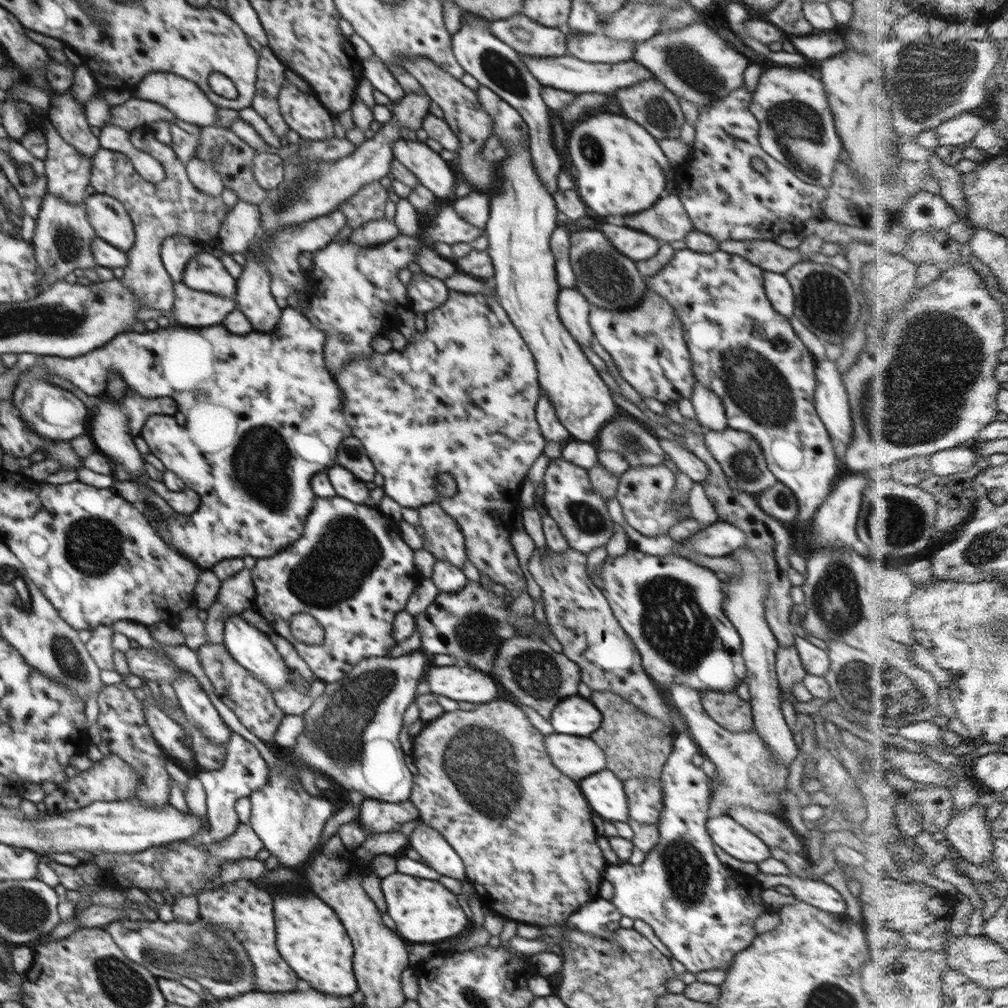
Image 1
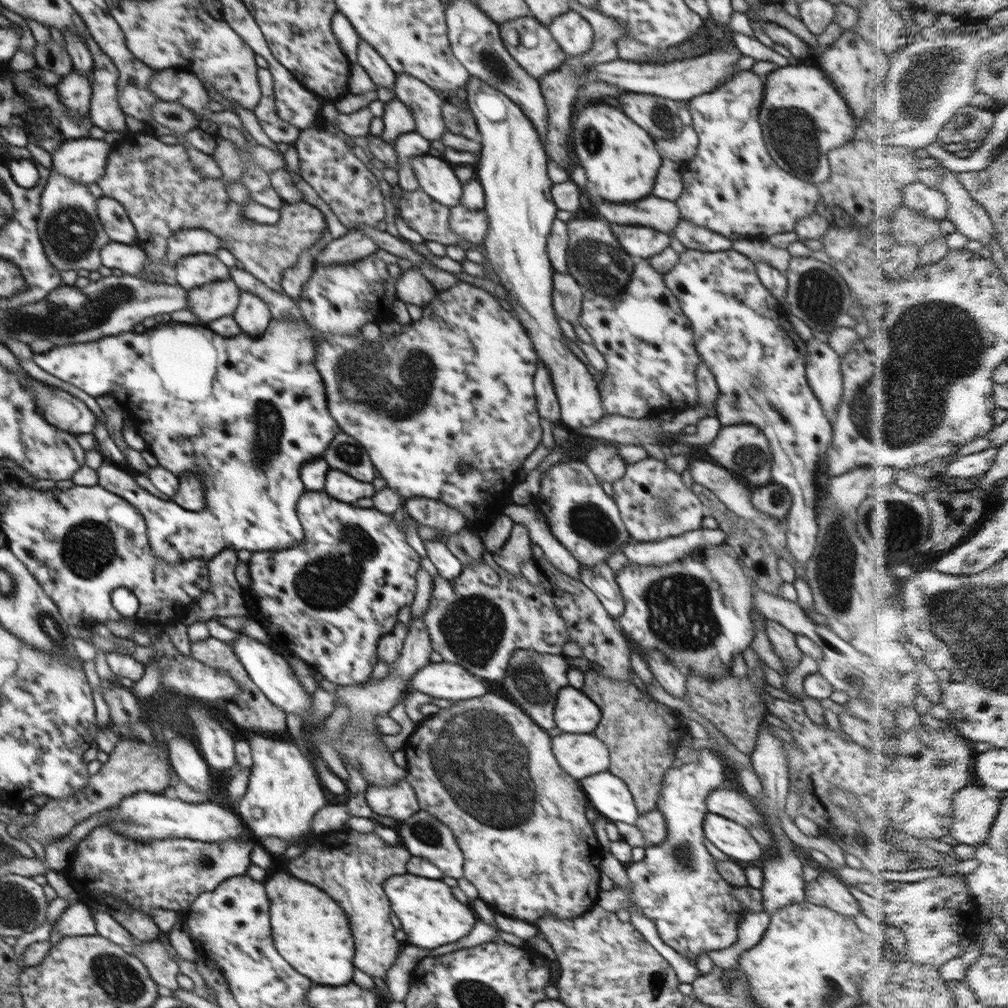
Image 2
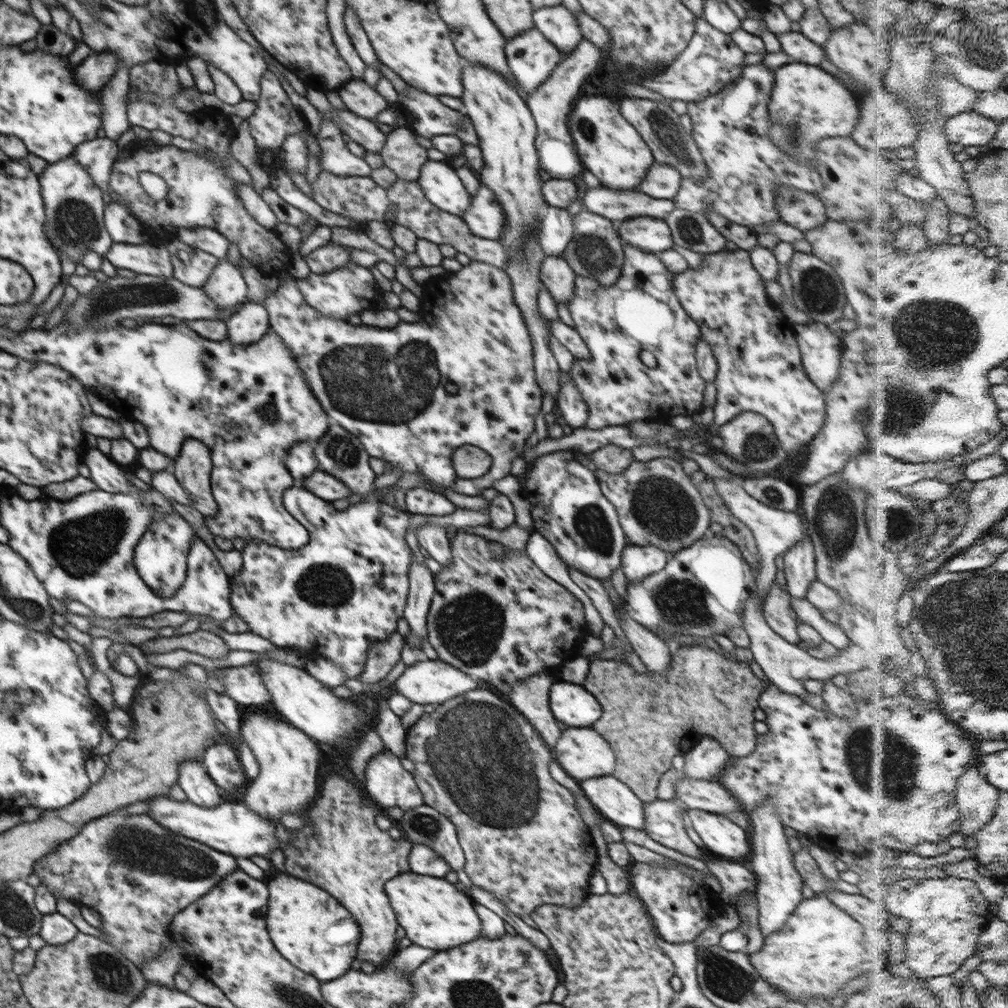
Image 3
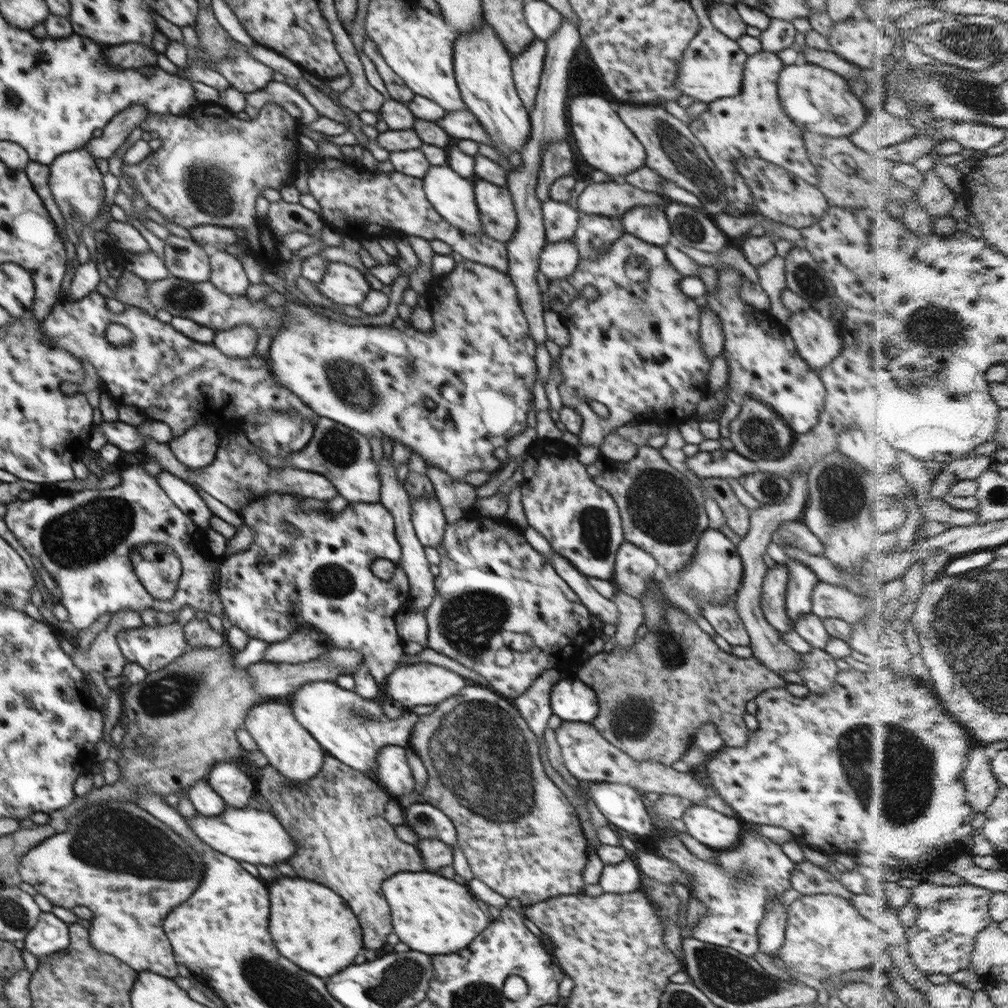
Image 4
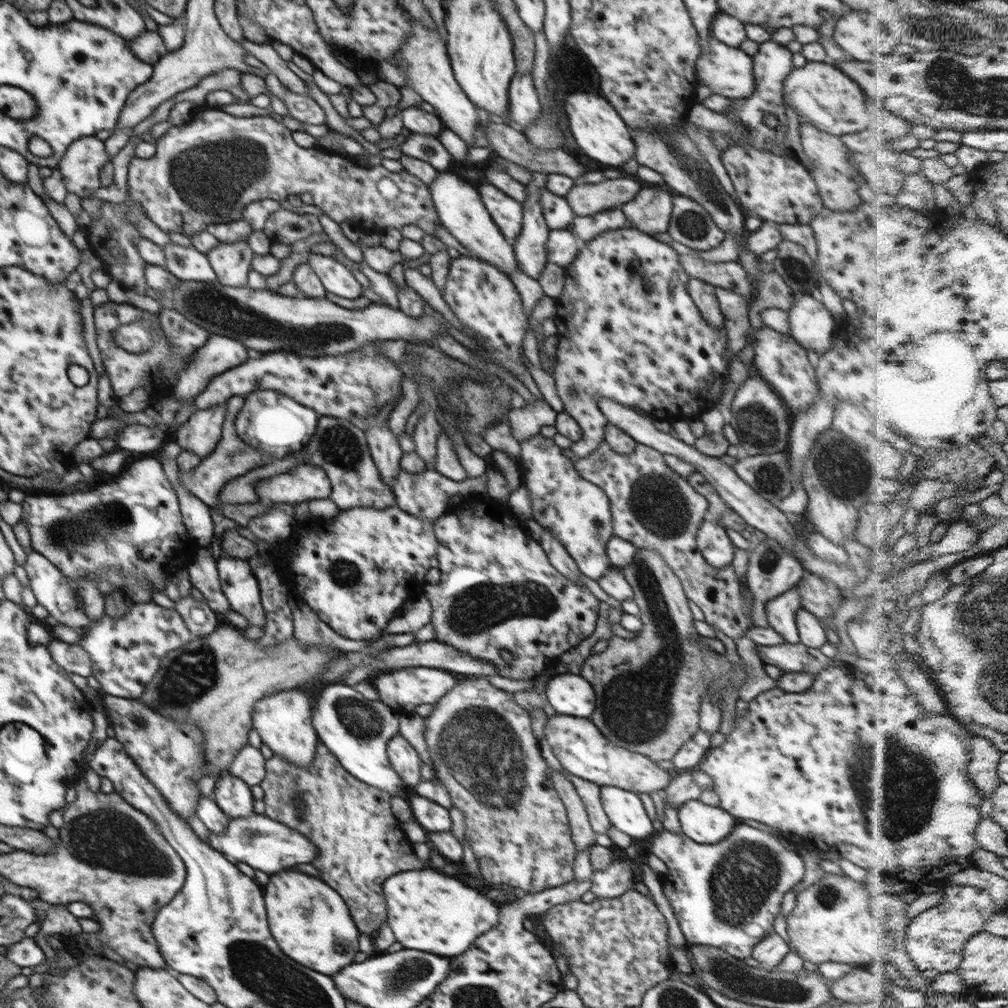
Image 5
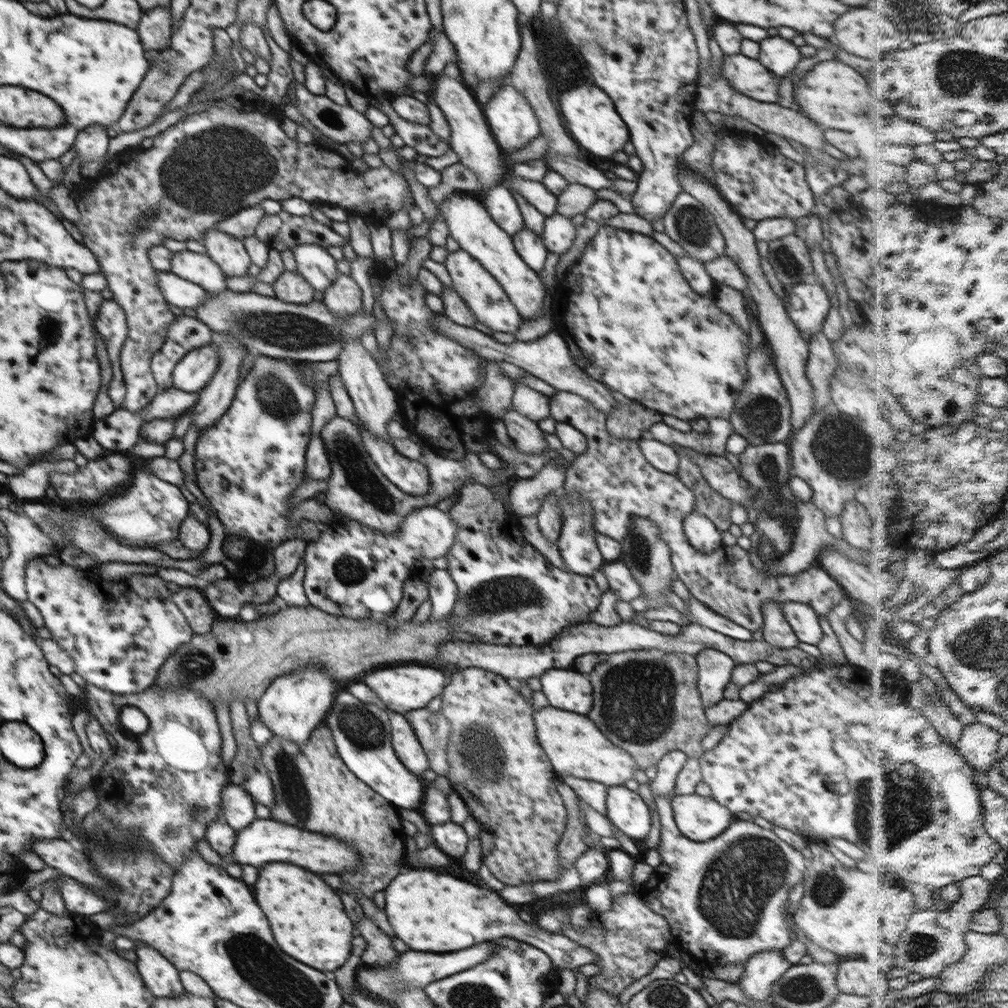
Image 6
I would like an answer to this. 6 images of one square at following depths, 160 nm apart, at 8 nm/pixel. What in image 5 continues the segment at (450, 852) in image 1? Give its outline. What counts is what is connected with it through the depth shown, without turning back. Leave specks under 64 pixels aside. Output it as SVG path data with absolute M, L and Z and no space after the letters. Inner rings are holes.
M414 796L409 804L413 812L413 818L422 823L422 828L429 834L432 832L448 832L452 826L449 810L438 804L420 797Z

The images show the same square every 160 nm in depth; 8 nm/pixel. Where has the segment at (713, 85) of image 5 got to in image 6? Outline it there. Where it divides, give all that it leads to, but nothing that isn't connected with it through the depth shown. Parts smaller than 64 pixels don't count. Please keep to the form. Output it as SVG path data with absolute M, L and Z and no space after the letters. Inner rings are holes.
M744 54L724 55L723 58L722 77L734 91L757 102L779 104L782 79L774 77L757 59L748 58Z

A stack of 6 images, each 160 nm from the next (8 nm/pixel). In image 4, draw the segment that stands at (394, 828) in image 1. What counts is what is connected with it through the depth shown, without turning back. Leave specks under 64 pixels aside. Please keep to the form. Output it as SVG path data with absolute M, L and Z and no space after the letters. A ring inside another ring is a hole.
M390 745L382 747L377 754L376 783L394 799L414 792L416 781L406 762L406 747Z

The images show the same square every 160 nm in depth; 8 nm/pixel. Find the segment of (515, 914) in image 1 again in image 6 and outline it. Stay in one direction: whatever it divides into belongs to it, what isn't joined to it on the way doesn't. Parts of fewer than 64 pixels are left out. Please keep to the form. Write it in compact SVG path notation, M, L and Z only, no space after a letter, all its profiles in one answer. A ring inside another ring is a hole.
M475 667L456 670L452 676L448 674L442 700L439 712L451 726L446 751L449 764L447 778L482 830L495 836L484 864L495 878L508 886L557 880L561 870L557 846L565 833L567 811L555 785L556 772L537 739L533 706L512 689L503 676Z

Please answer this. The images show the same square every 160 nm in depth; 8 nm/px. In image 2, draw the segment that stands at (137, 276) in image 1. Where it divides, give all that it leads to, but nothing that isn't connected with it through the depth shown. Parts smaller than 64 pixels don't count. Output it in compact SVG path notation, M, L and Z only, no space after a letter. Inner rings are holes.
M132 133L118 145L112 147L107 156L104 176L96 184L104 191L104 197L114 198L126 209L129 219L137 230L136 244L151 260L136 276L142 279L149 276L160 276L161 262L167 251L167 240L175 232L182 229L200 228L209 230L225 242L226 248L233 256L244 264L252 276L261 280L268 288L276 292L282 290L282 275L286 268L292 268L298 262L298 256L307 248L311 248L327 230L324 214L317 207L307 202L285 203L279 210L280 220L276 224L258 224L248 220L241 213L241 205L234 202L228 195L222 180L203 177L190 164L186 146L180 142L170 145L162 143L151 133Z

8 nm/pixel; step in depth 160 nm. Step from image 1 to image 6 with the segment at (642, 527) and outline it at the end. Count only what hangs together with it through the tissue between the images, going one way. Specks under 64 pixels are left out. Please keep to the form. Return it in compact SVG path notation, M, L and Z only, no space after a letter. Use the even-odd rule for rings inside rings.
M573 392L549 394L550 417L557 422L570 422L587 438L588 446L565 470L562 486L570 495L582 495L593 506L592 528L613 540L624 541L634 519L648 519L656 524L660 539L668 545L673 572L686 585L688 592L706 607L728 620L755 631L763 626L762 606L766 602L800 602L810 605L818 616L827 616L844 597L838 581L824 569L810 567L794 575L767 576L758 573L746 558L732 558L724 546L712 553L695 550L686 538L682 523L695 510L695 494L676 474L668 474L652 466L643 455L640 443L614 438L605 425L607 413L594 408L585 398Z

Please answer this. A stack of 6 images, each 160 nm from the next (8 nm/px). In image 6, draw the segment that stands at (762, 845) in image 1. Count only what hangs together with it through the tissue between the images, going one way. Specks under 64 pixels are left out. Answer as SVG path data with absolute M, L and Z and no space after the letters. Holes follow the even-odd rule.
M699 794L674 795L673 818L680 832L694 842L706 842L722 834L735 816L713 798Z

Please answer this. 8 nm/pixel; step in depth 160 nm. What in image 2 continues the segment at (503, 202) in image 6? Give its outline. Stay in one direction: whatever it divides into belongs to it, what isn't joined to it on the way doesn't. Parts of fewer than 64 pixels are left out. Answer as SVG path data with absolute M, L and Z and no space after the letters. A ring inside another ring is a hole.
M460 204L449 209L449 227L457 236L472 244L483 242L488 230L488 217L484 208L470 210Z

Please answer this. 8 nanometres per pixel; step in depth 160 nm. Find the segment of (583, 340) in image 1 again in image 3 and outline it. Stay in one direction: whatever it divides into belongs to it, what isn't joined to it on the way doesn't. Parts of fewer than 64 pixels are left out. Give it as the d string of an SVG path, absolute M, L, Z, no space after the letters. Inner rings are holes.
M547 256L540 267L540 280L557 302L569 302L575 295L577 275L563 256Z

